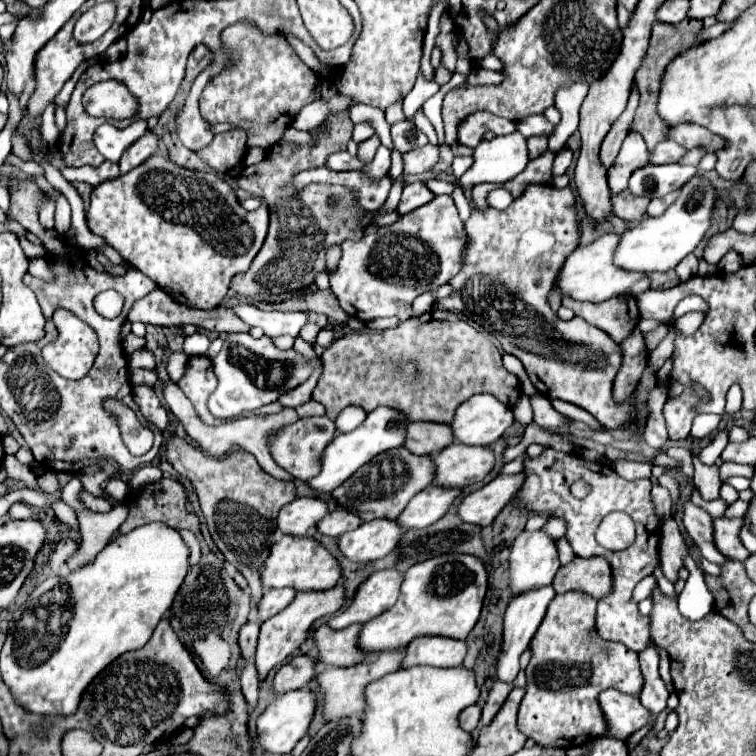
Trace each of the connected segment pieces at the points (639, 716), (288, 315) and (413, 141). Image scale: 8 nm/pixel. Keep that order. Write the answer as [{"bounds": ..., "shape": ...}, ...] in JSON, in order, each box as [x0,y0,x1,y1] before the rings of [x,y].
[{"bounds":[600,690,648,740],"shape":[[[604,690],[600,696],[600,706],[608,722],[608,734],[620,740],[626,740],[630,734],[640,730],[648,720],[648,710],[640,704],[638,698],[626,696],[618,690]]]},{"bounds":[232,304,306,338],"shape":[[[238,304],[232,310],[238,312],[238,316],[250,326],[262,328],[264,334],[270,338],[282,334],[290,334],[296,338],[298,330],[306,324],[306,314],[302,312],[264,312],[252,304]]]},{"bounds":[392,120,428,154],"shape":[[[408,120],[406,122],[396,122],[392,126],[392,140],[394,140],[394,146],[400,154],[428,144],[426,134],[422,130],[418,130],[414,126],[414,122],[408,122]]]}]

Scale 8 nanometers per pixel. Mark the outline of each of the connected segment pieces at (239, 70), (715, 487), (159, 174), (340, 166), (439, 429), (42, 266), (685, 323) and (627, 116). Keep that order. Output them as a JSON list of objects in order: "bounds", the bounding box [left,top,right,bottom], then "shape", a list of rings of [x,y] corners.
[{"bounds":[200,22,320,146],"shape":[[[238,22],[222,32],[222,42],[234,52],[234,66],[208,82],[200,96],[200,114],[206,122],[230,122],[248,130],[250,146],[272,146],[278,142],[278,120],[294,118],[294,100],[298,100],[298,86],[320,86],[320,78],[298,58],[288,40],[278,36],[264,36],[252,24]]]},{"bounds":[692,456,720,500],"shape":[[[696,456],[692,458],[694,462],[694,484],[700,490],[704,500],[716,500],[720,498],[720,476],[718,476],[718,466],[706,466],[702,464]]]},{"bounds":[86,156,270,310],"shape":[[[152,156],[128,174],[96,186],[86,222],[90,232],[104,238],[106,244],[112,246],[130,266],[154,280],[166,294],[186,302],[190,308],[212,310],[224,300],[230,280],[238,272],[250,268],[250,262],[268,234],[270,212],[266,202],[252,212],[244,210],[236,194],[230,194],[230,186],[214,174],[192,172],[162,156]]]},{"bounds":[326,152,366,172],"shape":[[[336,152],[336,154],[328,156],[326,166],[330,170],[342,172],[342,170],[362,170],[366,166],[366,162],[362,162],[360,158],[352,158],[348,152]]]},{"bounds":[404,422,454,456],"shape":[[[414,422],[406,430],[404,446],[414,454],[428,454],[436,456],[442,448],[454,442],[454,434],[450,424],[438,422]]]},{"bounds":[28,258,54,280],"shape":[[[32,258],[28,272],[36,278],[42,278],[42,280],[54,280],[54,274],[50,272],[50,266],[46,264],[46,258]]]},{"bounds":[675,312,704,336],"shape":[[[690,312],[690,314],[682,316],[682,318],[678,318],[675,327],[682,336],[690,336],[702,326],[702,322],[704,322],[704,314],[702,312]]]},{"bounds":[600,84,638,168],"shape":[[[634,84],[632,90],[630,90],[630,98],[628,98],[626,110],[624,110],[622,116],[612,124],[610,132],[606,134],[606,138],[604,138],[604,142],[602,142],[600,160],[606,164],[606,168],[608,168],[610,164],[614,164],[614,160],[616,160],[616,156],[618,156],[618,152],[620,152],[620,146],[622,146],[622,142],[624,142],[628,130],[630,130],[630,124],[632,124],[636,106],[638,106],[638,88],[636,88],[636,84]]]}]

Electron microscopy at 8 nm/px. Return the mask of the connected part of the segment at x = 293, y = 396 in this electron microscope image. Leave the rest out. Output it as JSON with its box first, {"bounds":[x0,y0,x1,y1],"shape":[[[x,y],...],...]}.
{"bounds":[278,368,322,408],"shape":[[[316,368],[316,372],[304,382],[304,384],[300,384],[298,388],[294,388],[294,390],[290,390],[288,394],[284,392],[280,398],[278,398],[278,402],[282,404],[282,406],[292,406],[292,408],[296,408],[296,406],[300,406],[300,404],[304,404],[306,400],[310,400],[310,394],[312,394],[312,390],[317,385],[318,378],[320,378],[322,374],[322,370],[320,368]]]}

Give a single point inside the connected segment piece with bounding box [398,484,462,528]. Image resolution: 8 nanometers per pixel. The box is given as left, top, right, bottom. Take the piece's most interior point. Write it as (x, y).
(432, 503)

